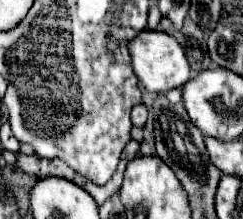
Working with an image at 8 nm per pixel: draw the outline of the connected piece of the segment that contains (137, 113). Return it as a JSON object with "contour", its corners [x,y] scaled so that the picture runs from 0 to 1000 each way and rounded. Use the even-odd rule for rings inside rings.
{"contour":[[[597,475],[547,484],[547,502],[539,502],[539,557],[547,557],[547,575],[572,575],[572,584],[597,575],[597,557],[605,557],[605,484]]]}

